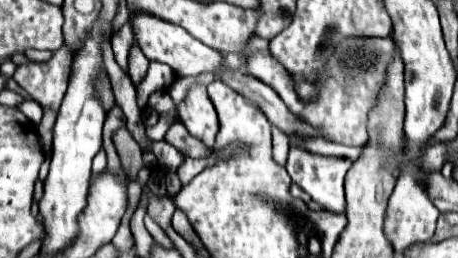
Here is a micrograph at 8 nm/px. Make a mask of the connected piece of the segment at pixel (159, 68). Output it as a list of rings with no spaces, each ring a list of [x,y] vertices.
[[[150,61],[147,74],[135,85],[139,109],[143,111],[147,107],[147,99],[151,93],[167,91],[173,81],[175,81],[175,73],[171,71],[171,67],[157,61]]]

